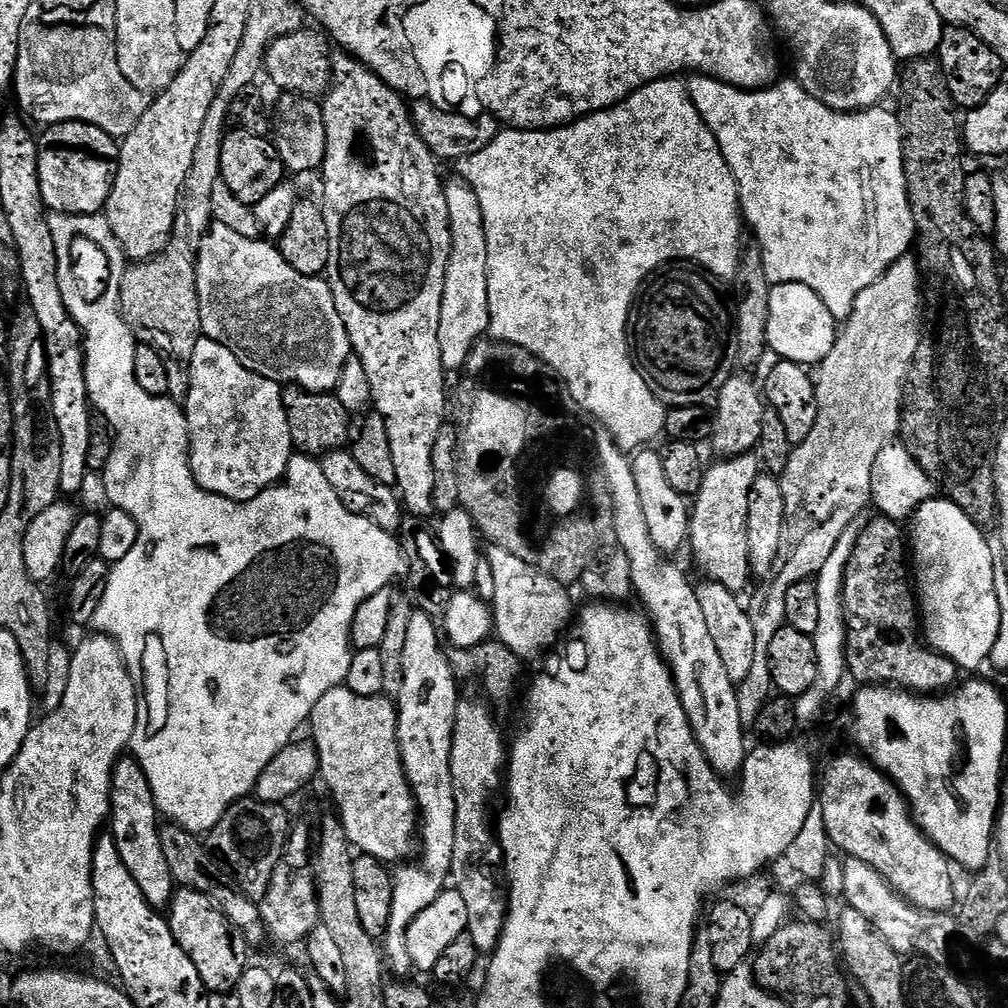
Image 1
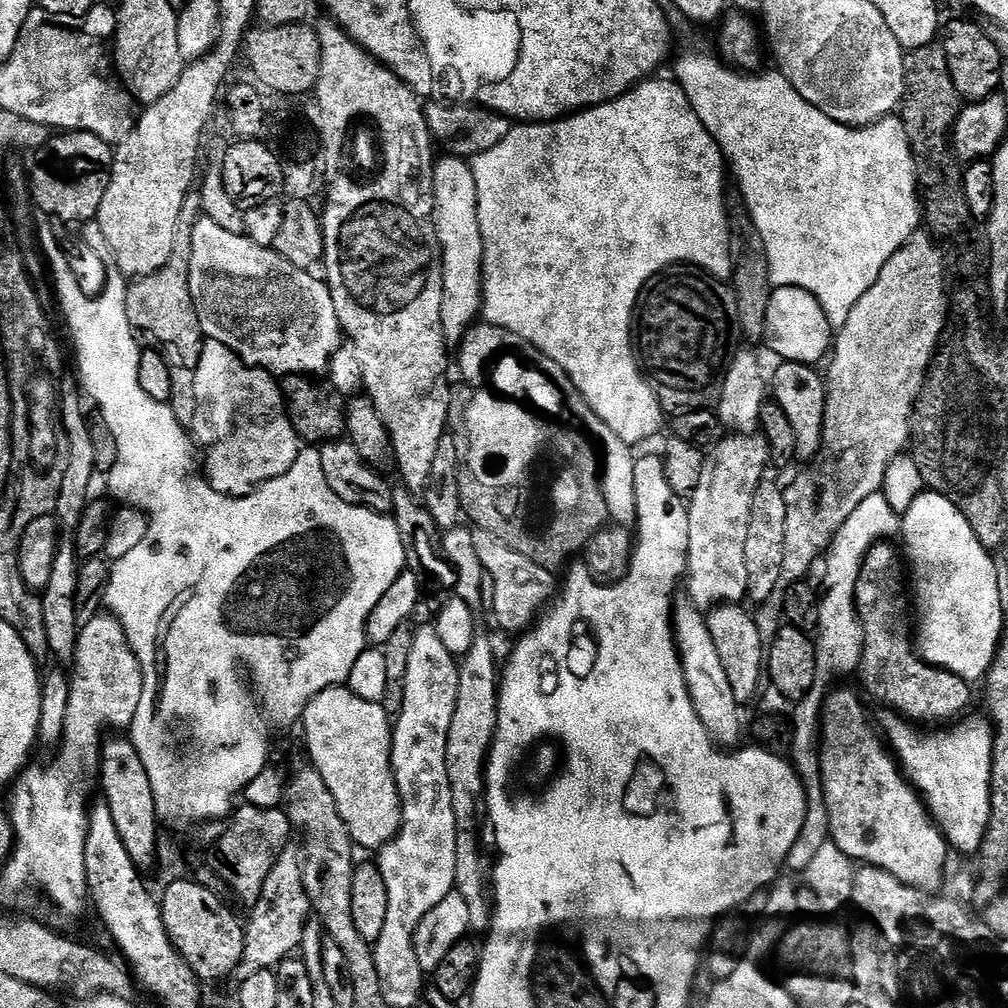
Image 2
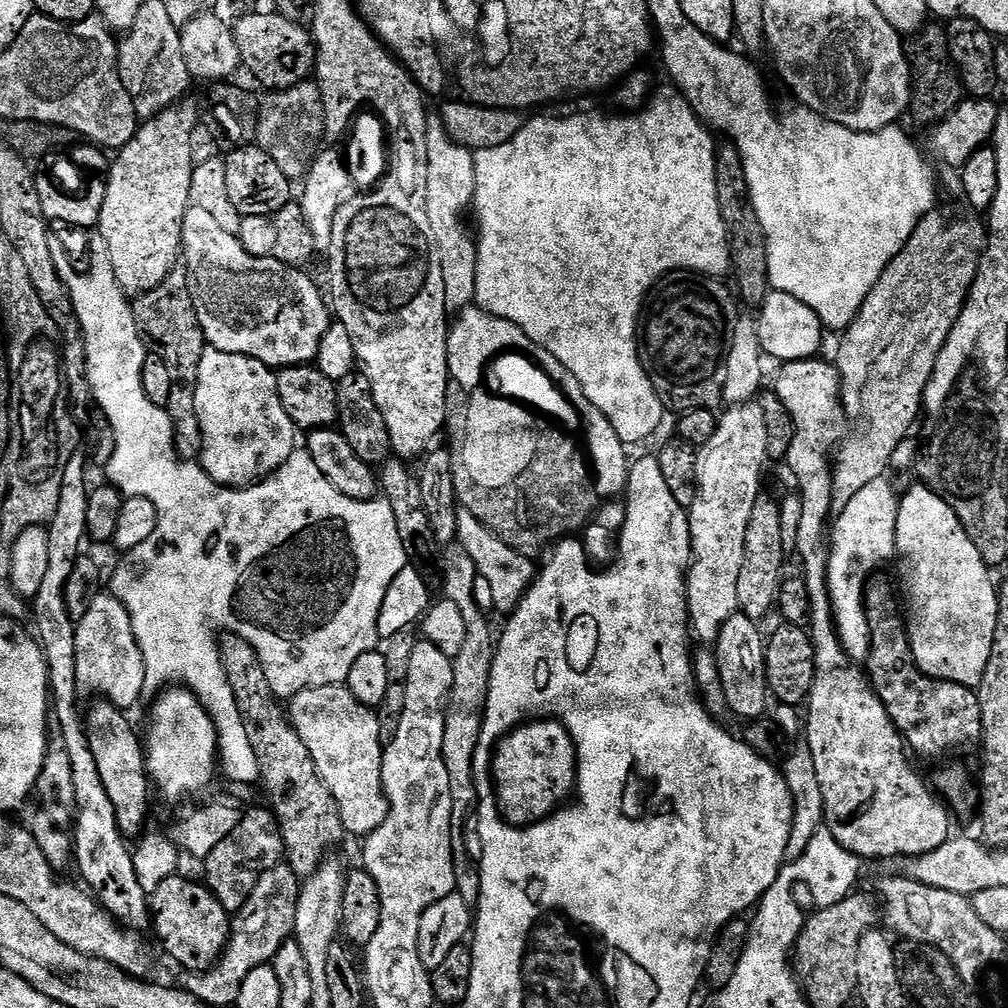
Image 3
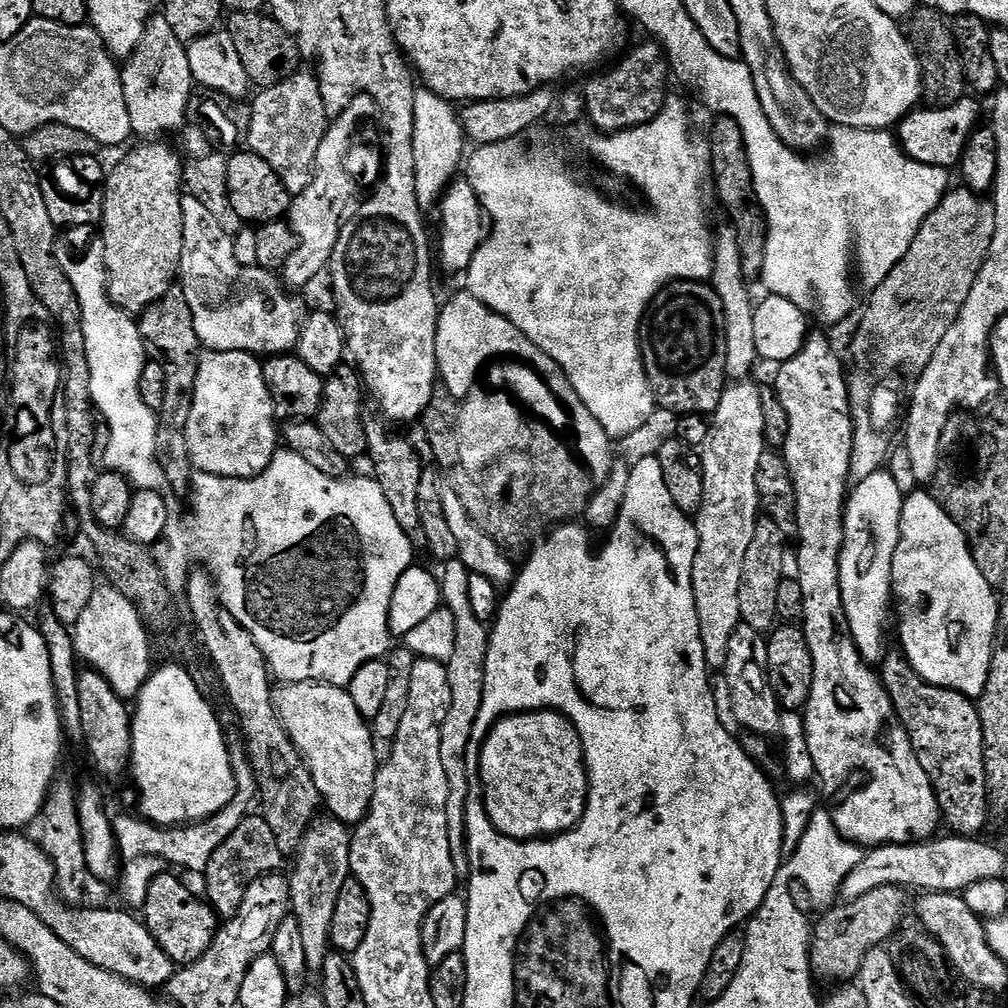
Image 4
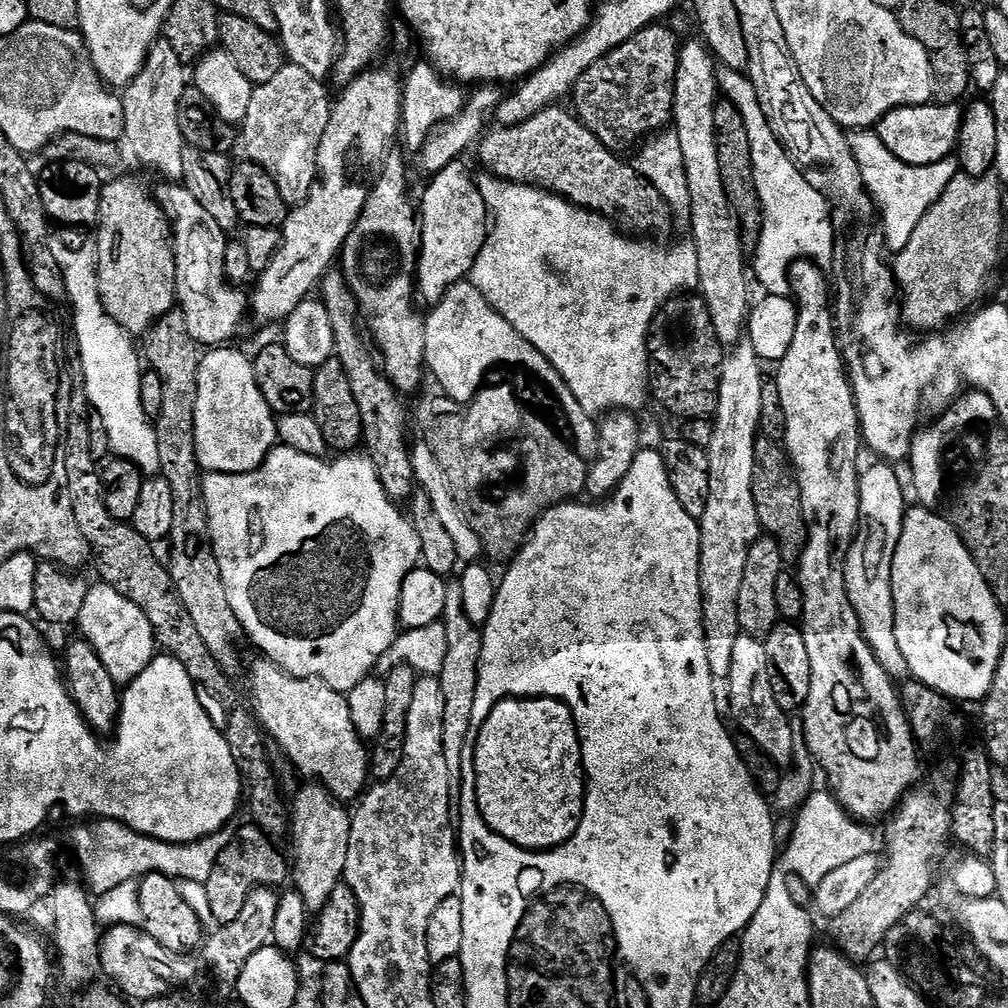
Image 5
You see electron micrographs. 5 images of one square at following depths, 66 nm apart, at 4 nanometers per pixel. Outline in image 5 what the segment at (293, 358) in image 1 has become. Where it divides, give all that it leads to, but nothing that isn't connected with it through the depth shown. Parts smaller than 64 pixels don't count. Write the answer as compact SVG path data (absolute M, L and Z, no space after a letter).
M164 182L160 189L155 189L156 203L164 210L172 225L172 246L176 249L176 298L179 311L186 314L186 324L190 326L190 334L201 346L224 346L240 332L244 324L244 315L249 315L250 300L243 296L241 289L233 281L229 280L228 272L224 269L226 262L226 246L229 237L226 229L218 226L210 213L198 203L198 198L190 194L180 182Z

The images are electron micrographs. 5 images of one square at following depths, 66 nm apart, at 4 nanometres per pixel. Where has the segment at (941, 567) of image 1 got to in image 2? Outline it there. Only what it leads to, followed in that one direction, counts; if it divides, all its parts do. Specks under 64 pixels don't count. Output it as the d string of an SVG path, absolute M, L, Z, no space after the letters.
M931 490L921 492L914 502L910 502L902 514L898 536L904 539L902 556L910 573L910 596L914 601L914 644L920 659L936 668L945 668L963 680L983 681L996 656L1000 638L1006 632L1004 600L1000 597L1000 580L996 577L993 553L978 542L978 534L974 534L962 510L958 510L950 498Z

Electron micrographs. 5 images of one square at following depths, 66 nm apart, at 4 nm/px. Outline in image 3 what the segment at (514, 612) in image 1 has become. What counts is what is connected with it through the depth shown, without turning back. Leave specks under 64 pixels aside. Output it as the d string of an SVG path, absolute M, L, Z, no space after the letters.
M461 507L456 517L458 518L456 539L459 547L463 548L466 554L470 554L476 567L477 577L490 582L490 590L494 594L495 611L511 614L519 606L520 599L532 587L532 582L538 575L537 565L520 554L518 550L511 549L498 534L492 533L470 510Z

